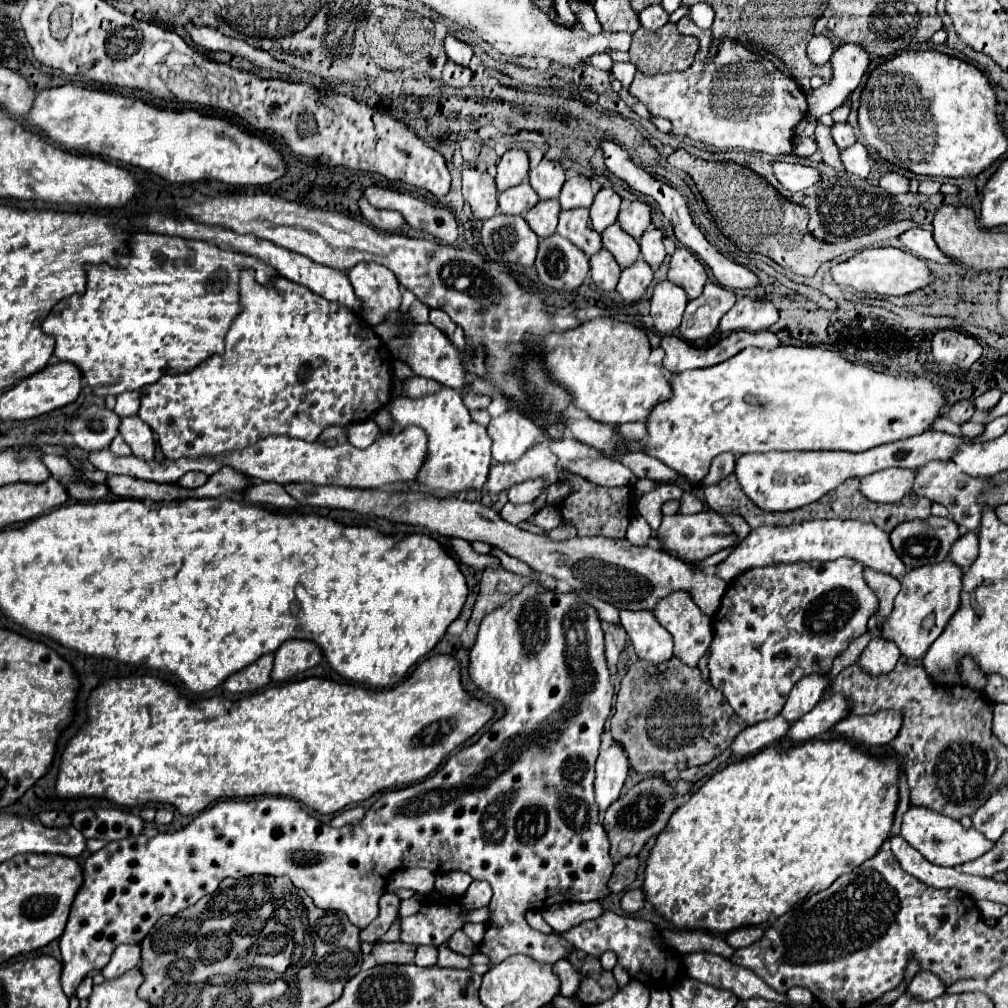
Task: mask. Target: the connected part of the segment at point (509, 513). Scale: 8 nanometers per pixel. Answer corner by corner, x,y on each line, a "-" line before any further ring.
507,503
507,505
501,509
499,515
501,515
505,521
509,521
511,525
519,525
521,521
529,519
533,513
535,513
533,503
525,503
525,505
513,505
513,503

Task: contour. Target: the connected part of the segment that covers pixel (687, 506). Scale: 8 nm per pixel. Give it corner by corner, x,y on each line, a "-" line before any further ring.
683,493
679,513
683,513
683,515
689,515
689,513
701,513
703,509
705,509
703,503
701,503
695,495
691,495
691,493

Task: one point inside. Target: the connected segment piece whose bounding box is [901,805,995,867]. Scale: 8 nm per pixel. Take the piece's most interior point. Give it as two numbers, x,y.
942,840

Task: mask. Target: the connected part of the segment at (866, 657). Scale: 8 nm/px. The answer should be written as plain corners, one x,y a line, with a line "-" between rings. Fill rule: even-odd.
875,635
865,647
865,651
859,655
857,665
863,669
863,673
871,673
877,677
879,673
889,673
899,661
899,657
901,657
899,647
893,641

